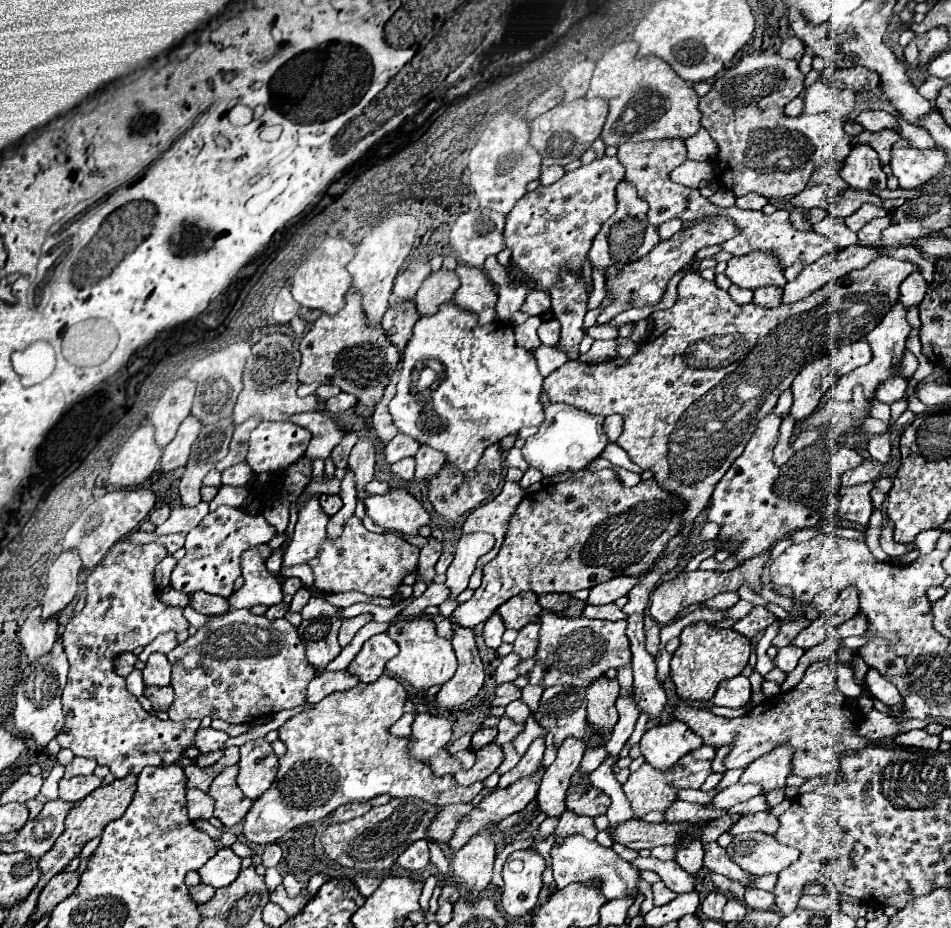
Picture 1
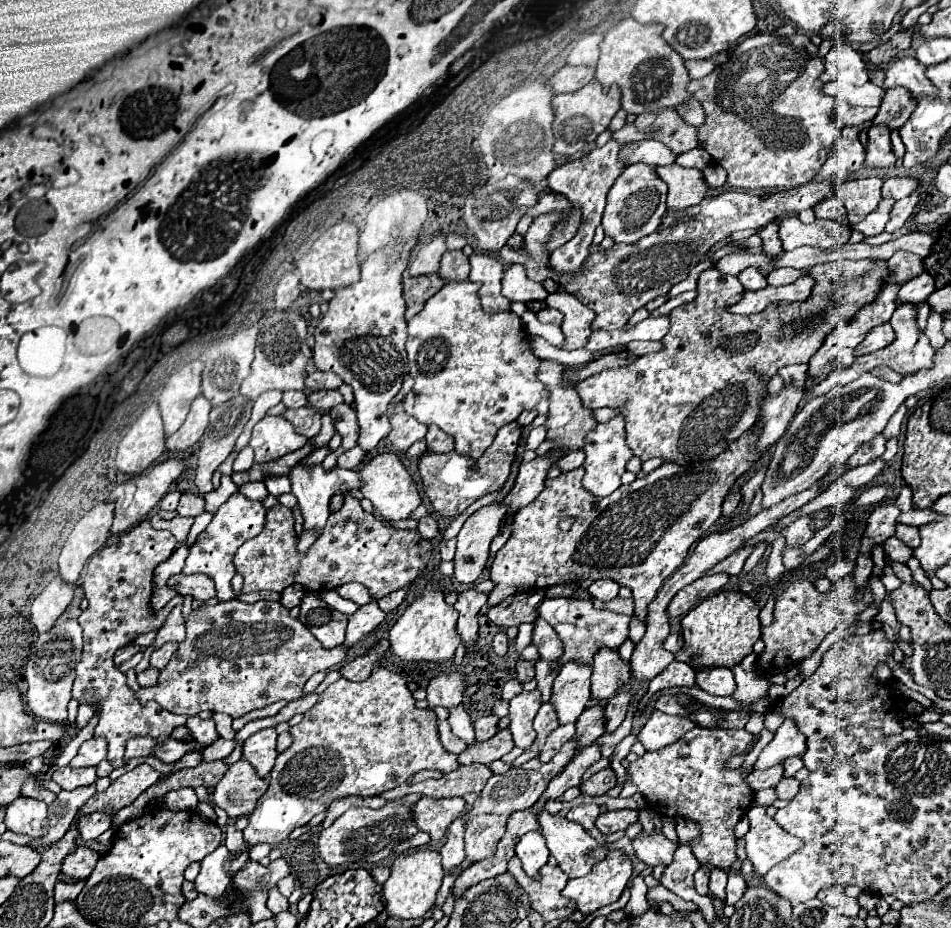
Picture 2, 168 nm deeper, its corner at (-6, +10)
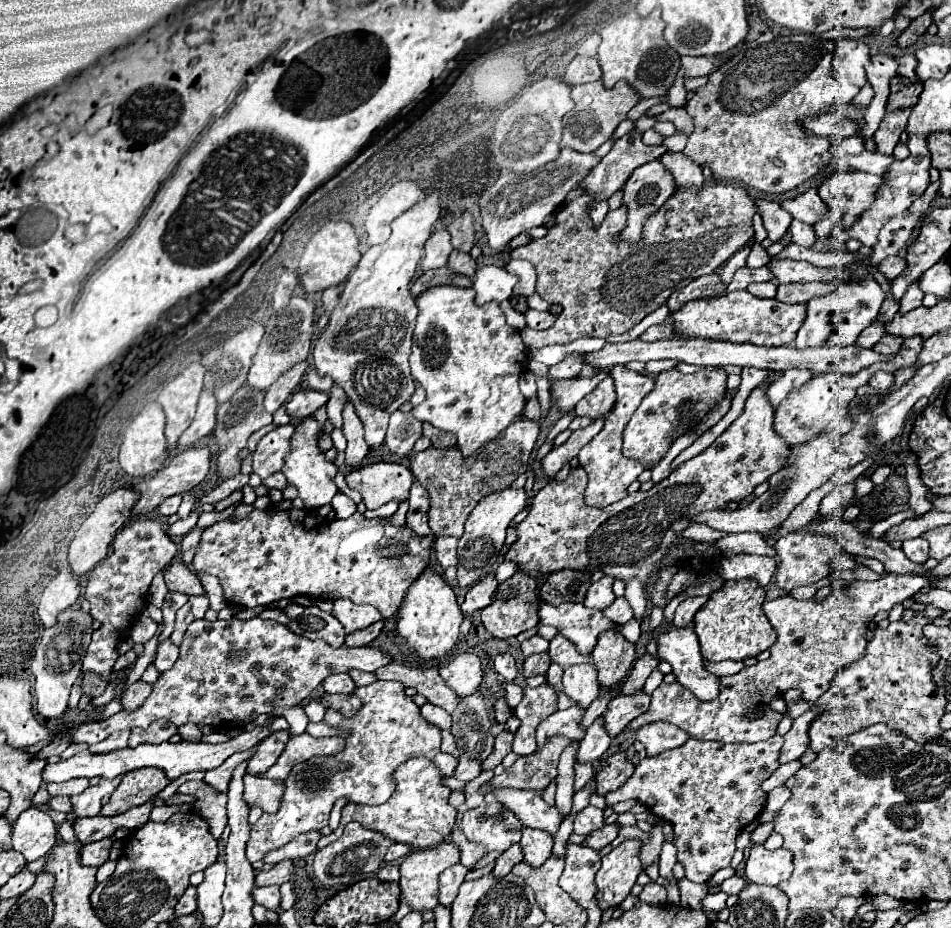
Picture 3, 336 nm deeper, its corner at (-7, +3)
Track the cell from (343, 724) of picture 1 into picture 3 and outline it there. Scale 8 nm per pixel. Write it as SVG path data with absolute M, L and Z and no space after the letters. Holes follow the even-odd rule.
M374 681L356 689L354 695L364 701L364 707L356 713L354 719L346 719L334 709L328 709L324 717L324 723L352 731L352 737L346 737L346 749L338 757L316 757L294 765L290 777L286 779L282 809L274 815L264 813L252 825L250 841L246 843L246 857L250 863L260 861L268 851L286 845L300 833L326 827L330 809L340 797L348 797L350 801L364 805L386 803L394 791L394 769L412 757L426 757L434 761L444 775L454 773L458 761L452 755L440 751L440 729L434 729L434 725L426 725L426 721L422 721L418 705L404 695L402 683ZM340 761L352 763L352 767L338 771Z

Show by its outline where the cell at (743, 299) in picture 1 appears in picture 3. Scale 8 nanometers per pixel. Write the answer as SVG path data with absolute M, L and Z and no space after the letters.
M770 281L770 283L752 283L748 285L748 293L752 293L754 297L762 297L762 299L772 299L776 297L776 285Z

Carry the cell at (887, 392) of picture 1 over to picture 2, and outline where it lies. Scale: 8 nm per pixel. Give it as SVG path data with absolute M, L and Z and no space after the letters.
M877 366L877 368L871 370L871 374L875 374L877 378L883 378L883 380L887 380L887 382L893 382L893 384L897 384L897 382L903 380L901 374L897 374L895 370L891 370L891 368L887 368L887 366Z

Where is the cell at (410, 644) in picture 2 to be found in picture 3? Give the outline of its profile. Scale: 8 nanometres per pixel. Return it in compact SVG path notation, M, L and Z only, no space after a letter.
M426 567L420 577L406 589L404 601L398 609L398 625L396 631L406 639L408 647L424 659L434 659L446 655L458 635L460 635L460 623L462 623L462 611L456 603L456 595L452 587L430 567Z

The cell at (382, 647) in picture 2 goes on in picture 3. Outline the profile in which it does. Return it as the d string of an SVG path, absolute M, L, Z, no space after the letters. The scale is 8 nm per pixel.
M348 673L330 675L322 681L322 689L326 693L354 693L354 681L348 677Z

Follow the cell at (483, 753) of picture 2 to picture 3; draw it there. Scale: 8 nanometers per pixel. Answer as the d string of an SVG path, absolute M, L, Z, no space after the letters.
M502 731L502 733L496 737L496 745L494 745L492 755L482 763L482 769L494 769L496 765L500 765L502 759L512 751L512 739L514 739L514 733Z

